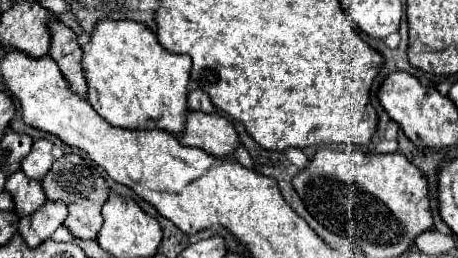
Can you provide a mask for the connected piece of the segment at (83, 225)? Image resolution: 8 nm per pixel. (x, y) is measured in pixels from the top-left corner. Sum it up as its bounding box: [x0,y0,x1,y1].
[41,155,109,239]

